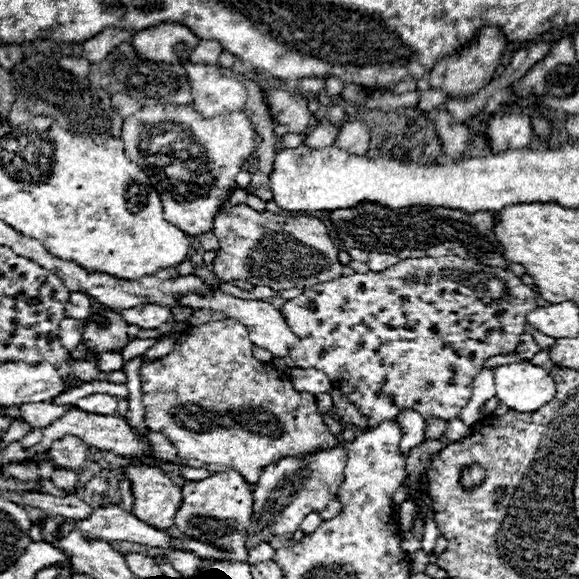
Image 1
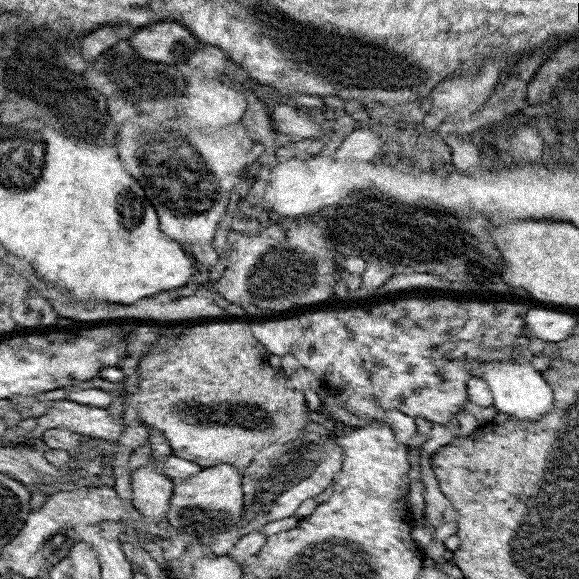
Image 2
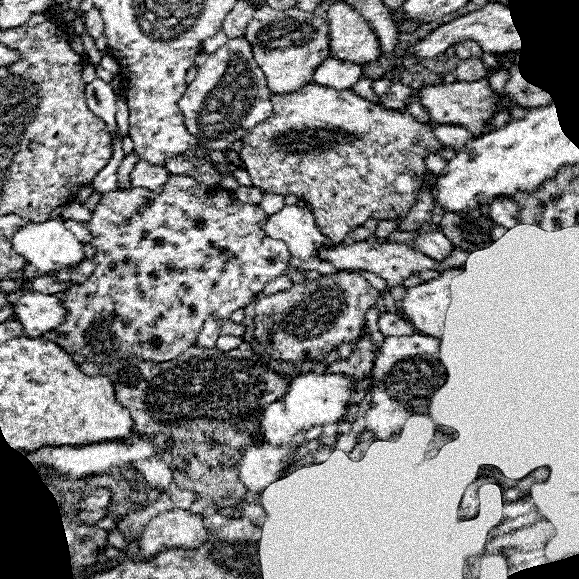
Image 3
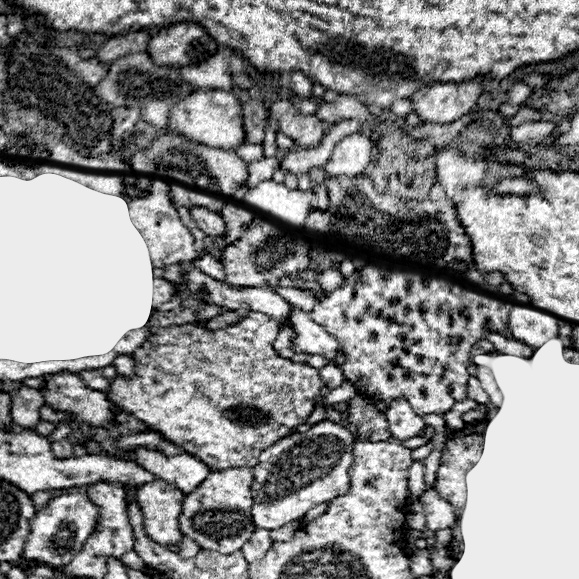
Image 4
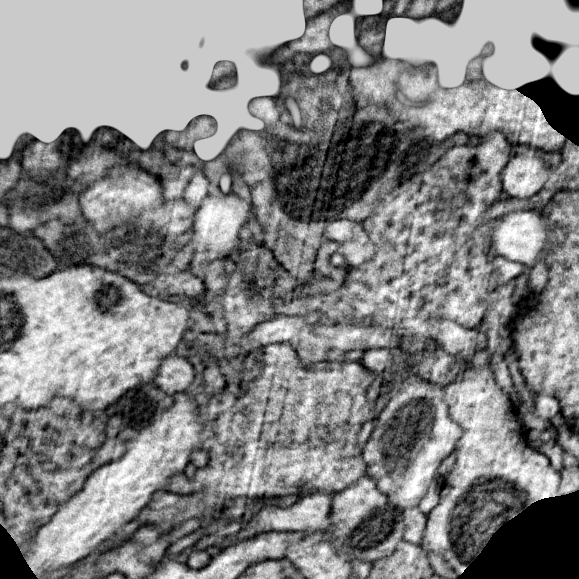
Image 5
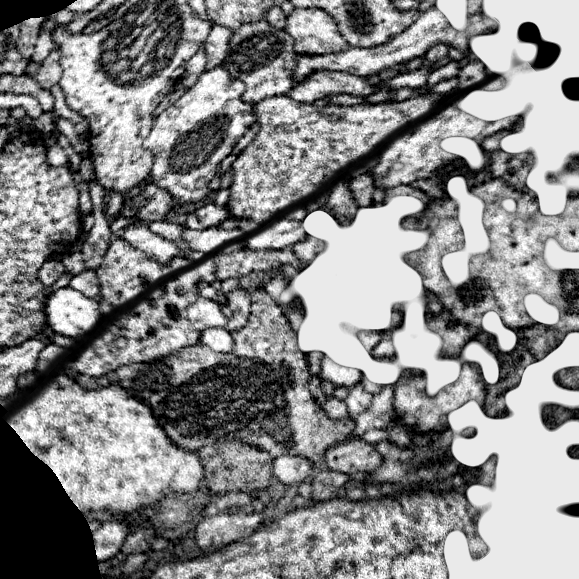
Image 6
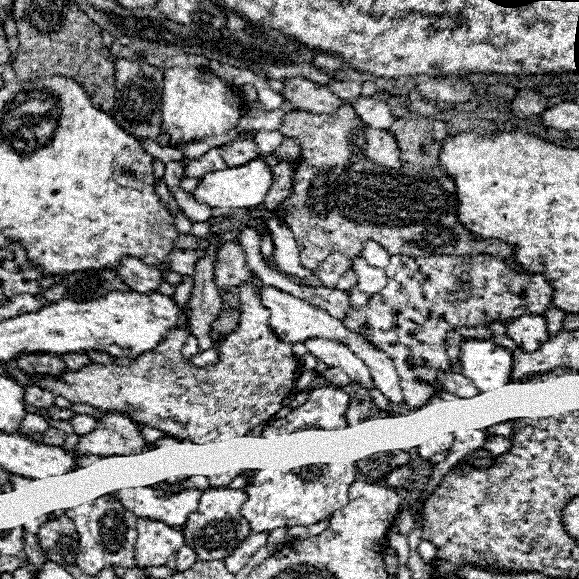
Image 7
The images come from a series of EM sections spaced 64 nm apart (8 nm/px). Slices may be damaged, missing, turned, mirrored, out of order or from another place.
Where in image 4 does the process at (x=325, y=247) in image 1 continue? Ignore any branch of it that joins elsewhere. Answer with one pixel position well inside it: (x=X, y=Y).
(x=272, y=248)

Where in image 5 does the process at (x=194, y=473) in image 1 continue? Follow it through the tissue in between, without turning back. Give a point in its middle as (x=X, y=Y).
(x=312, y=514)

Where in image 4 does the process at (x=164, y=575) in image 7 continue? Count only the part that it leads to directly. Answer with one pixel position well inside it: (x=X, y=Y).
(x=114, y=536)

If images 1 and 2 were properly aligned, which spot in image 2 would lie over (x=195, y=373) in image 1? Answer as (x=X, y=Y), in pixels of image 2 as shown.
(x=198, y=370)

